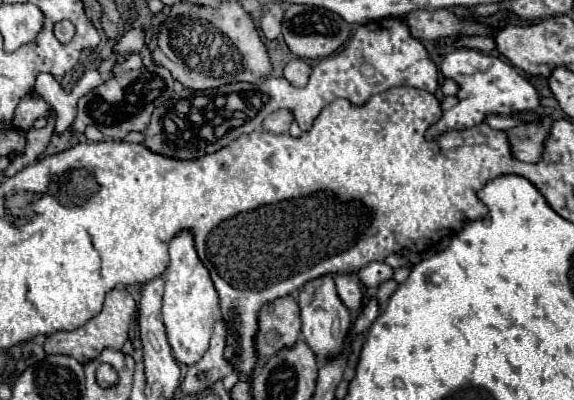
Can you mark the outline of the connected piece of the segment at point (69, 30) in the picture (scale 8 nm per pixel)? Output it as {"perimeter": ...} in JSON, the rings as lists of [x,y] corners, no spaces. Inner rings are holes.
{"perimeter":[[[59,21],[59,23],[55,25],[53,33],[55,33],[55,37],[59,39],[59,43],[67,45],[67,43],[71,43],[71,39],[75,37],[75,25],[73,25],[71,21]]]}

